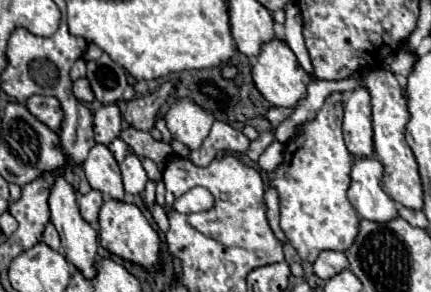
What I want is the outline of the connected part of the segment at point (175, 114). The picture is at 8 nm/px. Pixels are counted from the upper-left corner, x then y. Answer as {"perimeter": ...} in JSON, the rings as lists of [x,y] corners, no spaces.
{"perimeter":[[[189,98],[175,102],[165,114],[165,120],[171,136],[189,150],[197,150],[203,144],[213,124],[213,116]]]}

